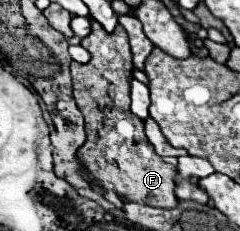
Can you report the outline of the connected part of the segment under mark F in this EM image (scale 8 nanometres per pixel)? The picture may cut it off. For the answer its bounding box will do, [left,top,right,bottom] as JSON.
[71,21,175,209]

